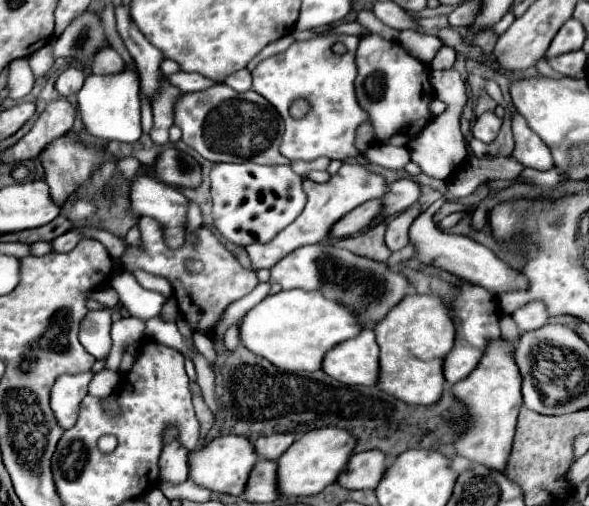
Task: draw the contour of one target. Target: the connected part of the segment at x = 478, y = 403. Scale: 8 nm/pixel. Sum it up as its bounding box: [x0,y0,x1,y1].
[455,338,523,472]

